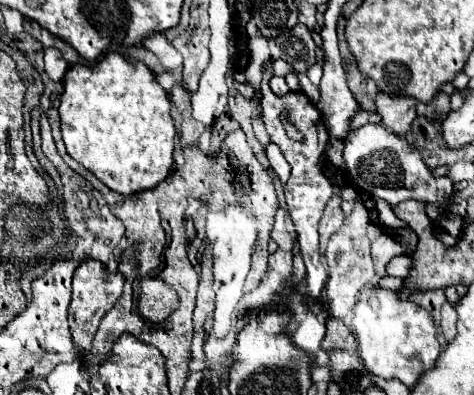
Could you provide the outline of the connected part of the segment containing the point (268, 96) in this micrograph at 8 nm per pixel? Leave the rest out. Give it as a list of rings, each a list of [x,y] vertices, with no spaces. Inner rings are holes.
[[[272,58],[264,60],[264,78],[262,78],[262,108],[264,108],[264,122],[266,128],[272,136],[272,142],[280,148],[280,152],[284,154],[284,158],[288,160],[288,164],[292,166],[292,174],[290,180],[284,186],[284,196],[286,196],[286,204],[290,206],[290,218],[294,222],[296,228],[296,238],[300,244],[300,254],[304,258],[306,264],[306,290],[308,296],[314,300],[320,300],[320,292],[324,288],[324,280],[328,276],[324,264],[320,262],[320,252],[318,252],[318,222],[324,214],[324,206],[332,196],[332,184],[328,182],[328,178],[322,174],[320,170],[320,156],[324,152],[324,146],[330,138],[322,114],[320,110],[308,100],[306,94],[286,94],[286,96],[276,96],[270,88],[270,78],[272,78]],[[288,108],[290,110],[290,120],[298,126],[298,130],[304,134],[304,142],[294,142],[286,136],[284,132],[284,124],[280,122],[280,110]]]

